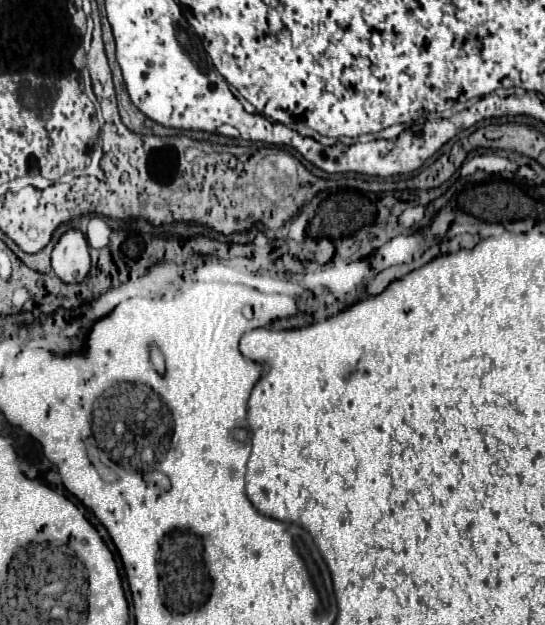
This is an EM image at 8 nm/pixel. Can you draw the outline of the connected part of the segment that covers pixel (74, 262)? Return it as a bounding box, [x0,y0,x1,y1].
[52,230,90,282]

